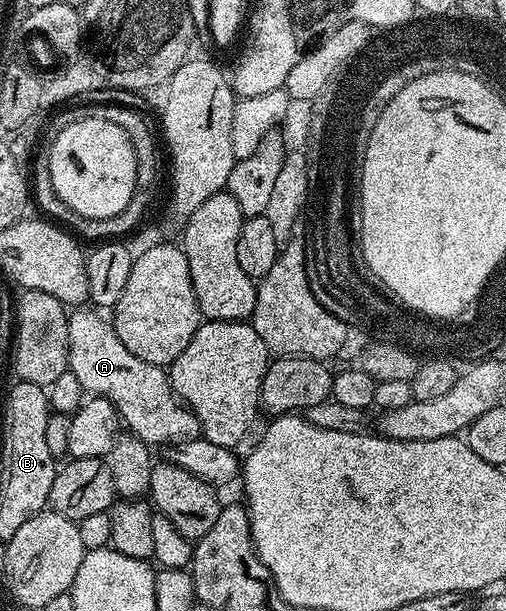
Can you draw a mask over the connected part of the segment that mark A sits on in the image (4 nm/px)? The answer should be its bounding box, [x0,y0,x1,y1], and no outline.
[68,308,201,448]

